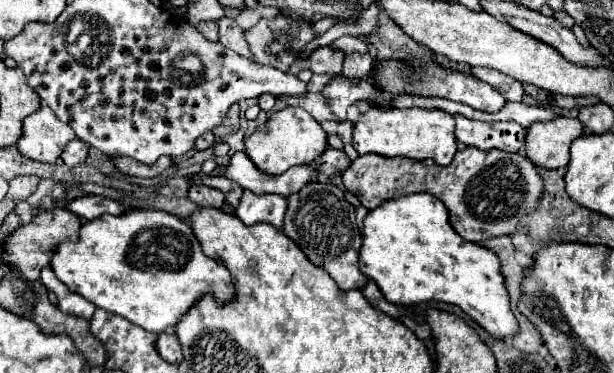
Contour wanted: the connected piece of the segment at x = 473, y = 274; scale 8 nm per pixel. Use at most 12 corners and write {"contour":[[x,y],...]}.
{"contour":[[432,194],[364,218],[360,270],[388,302],[456,304],[520,332],[500,258]]}

